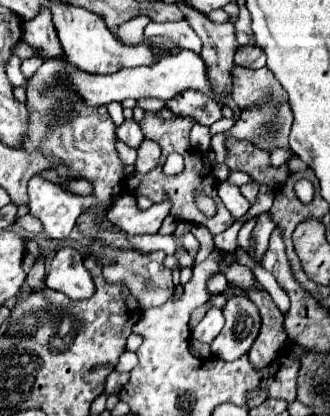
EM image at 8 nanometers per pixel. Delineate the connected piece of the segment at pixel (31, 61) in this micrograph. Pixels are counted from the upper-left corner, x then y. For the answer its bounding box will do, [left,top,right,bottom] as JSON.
[21,57,42,79]

